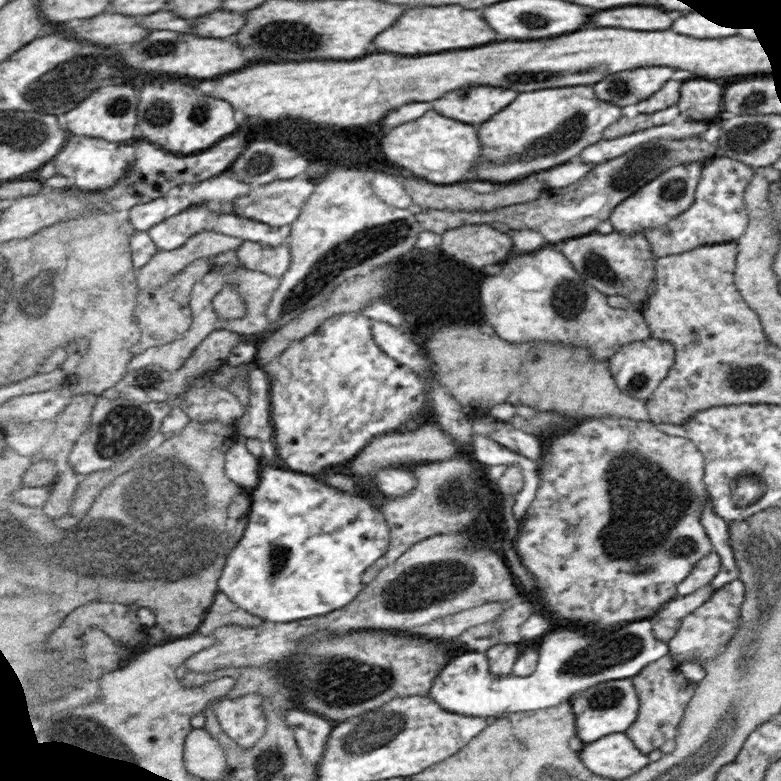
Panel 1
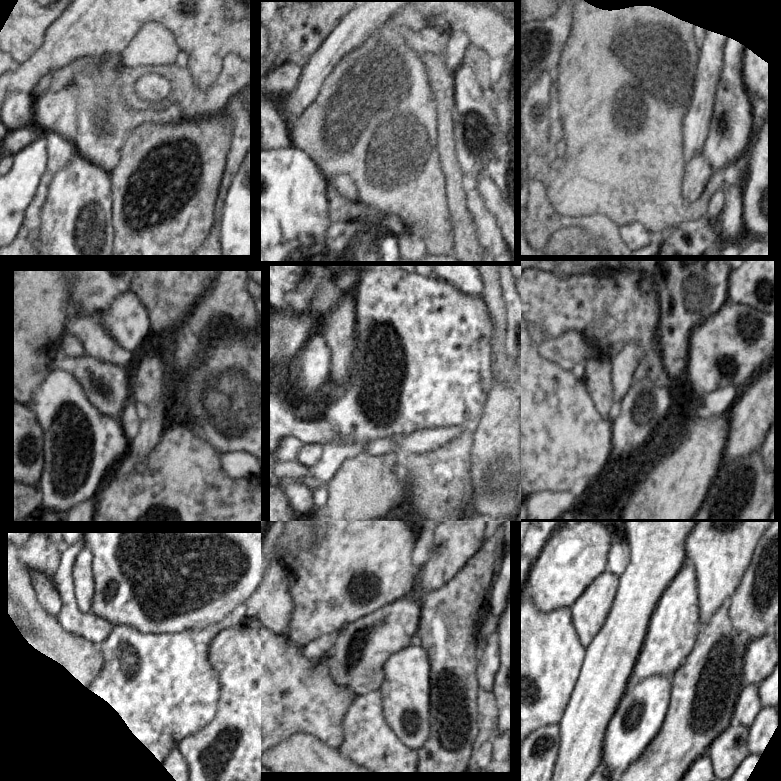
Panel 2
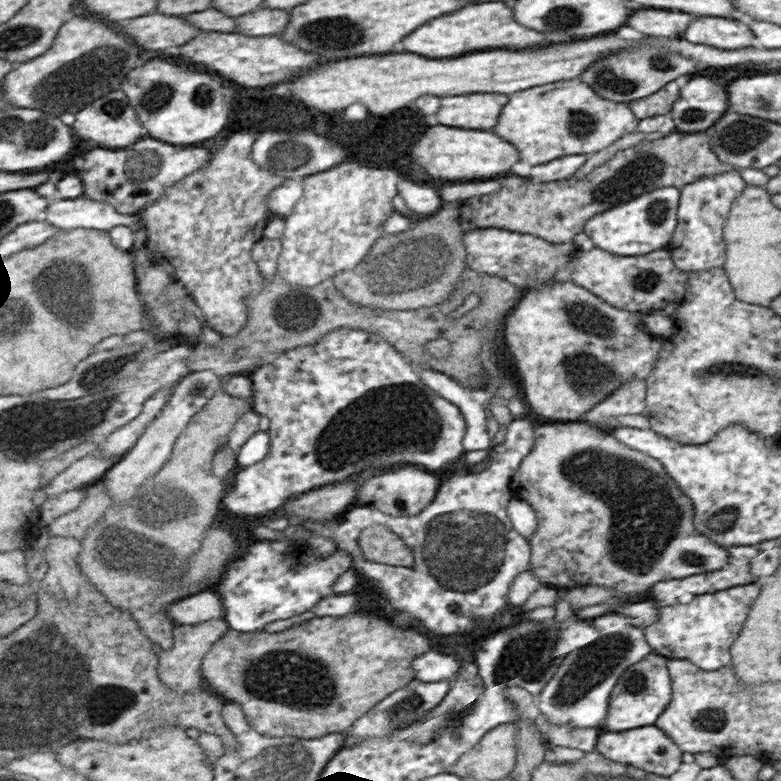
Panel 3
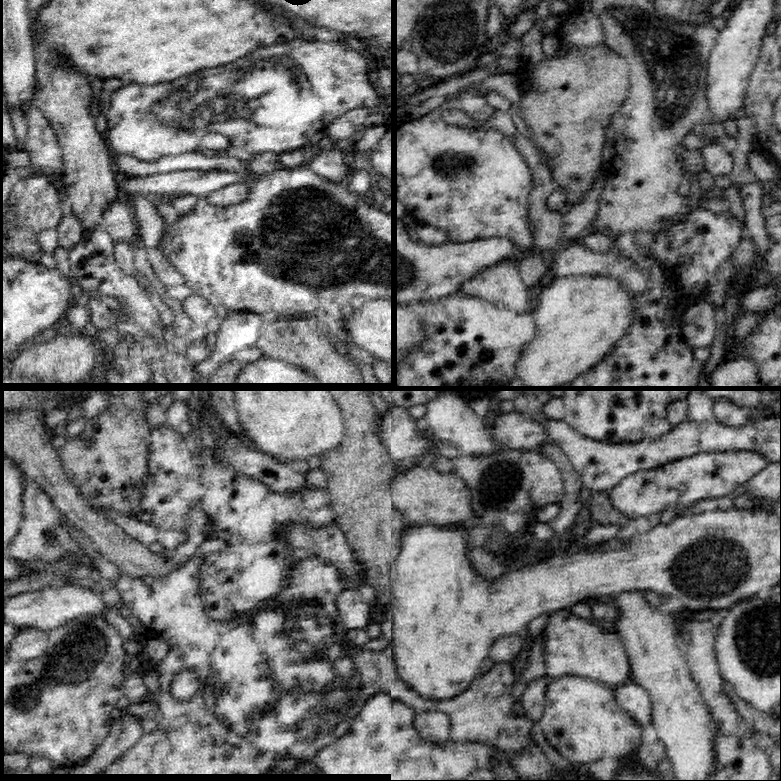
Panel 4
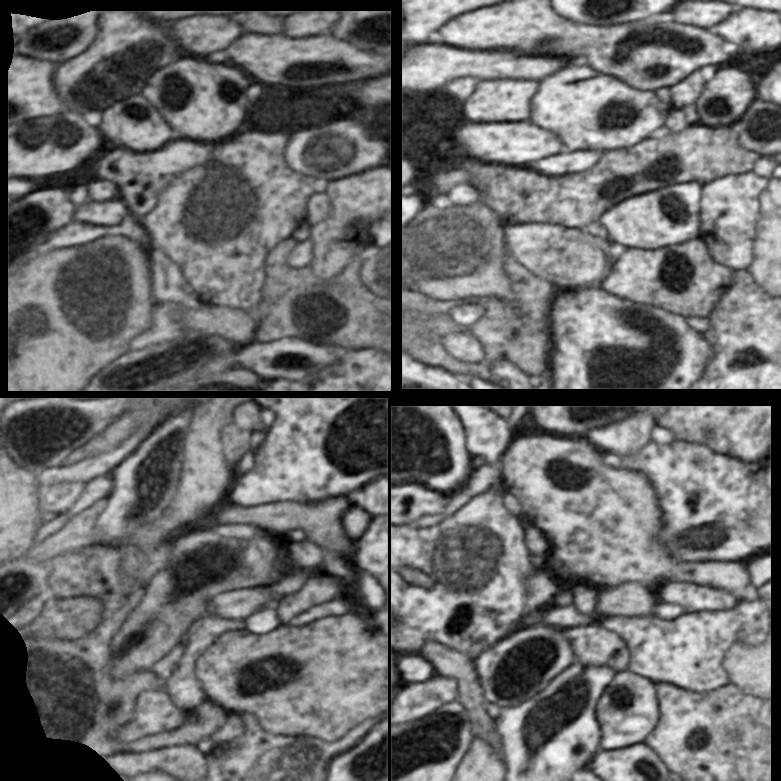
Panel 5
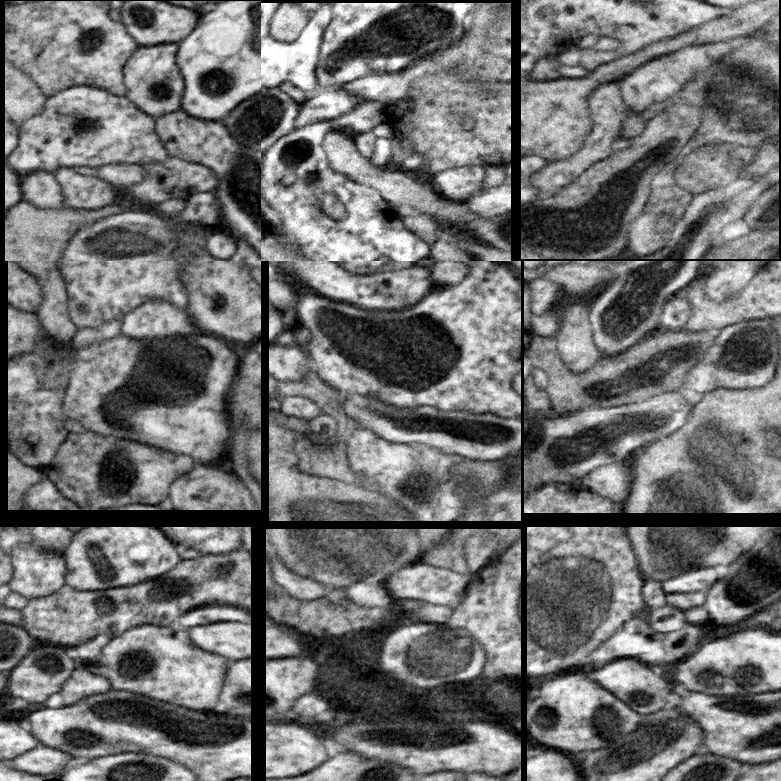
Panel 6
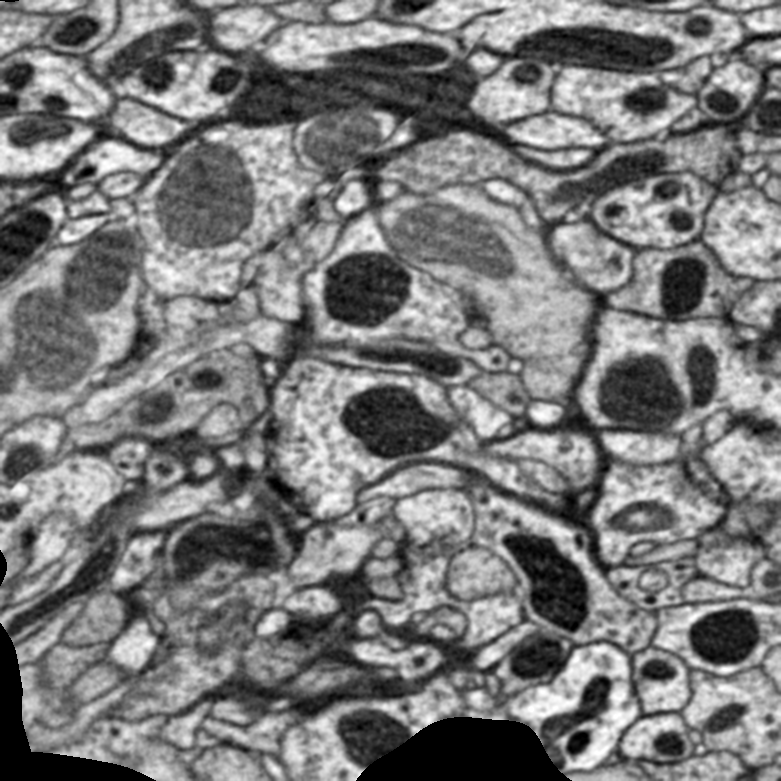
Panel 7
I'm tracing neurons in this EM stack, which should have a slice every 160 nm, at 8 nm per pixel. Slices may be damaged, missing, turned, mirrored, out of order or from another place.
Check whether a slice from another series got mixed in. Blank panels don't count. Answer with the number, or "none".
4

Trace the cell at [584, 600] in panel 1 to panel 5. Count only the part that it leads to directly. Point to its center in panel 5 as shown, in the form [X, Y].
[602, 523]

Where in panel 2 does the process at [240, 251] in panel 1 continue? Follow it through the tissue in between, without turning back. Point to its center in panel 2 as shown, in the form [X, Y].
[568, 351]

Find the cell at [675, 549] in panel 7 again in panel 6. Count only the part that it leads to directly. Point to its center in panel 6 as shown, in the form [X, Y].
[29, 242]

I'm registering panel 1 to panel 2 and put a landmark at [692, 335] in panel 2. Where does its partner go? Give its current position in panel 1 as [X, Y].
[194, 147]

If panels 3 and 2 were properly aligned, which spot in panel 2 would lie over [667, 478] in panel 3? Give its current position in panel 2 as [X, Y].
[186, 613]

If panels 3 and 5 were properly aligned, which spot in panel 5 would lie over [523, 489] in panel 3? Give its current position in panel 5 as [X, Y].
[524, 498]

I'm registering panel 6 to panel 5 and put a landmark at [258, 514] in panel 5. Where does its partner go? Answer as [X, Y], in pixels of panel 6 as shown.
[528, 272]

